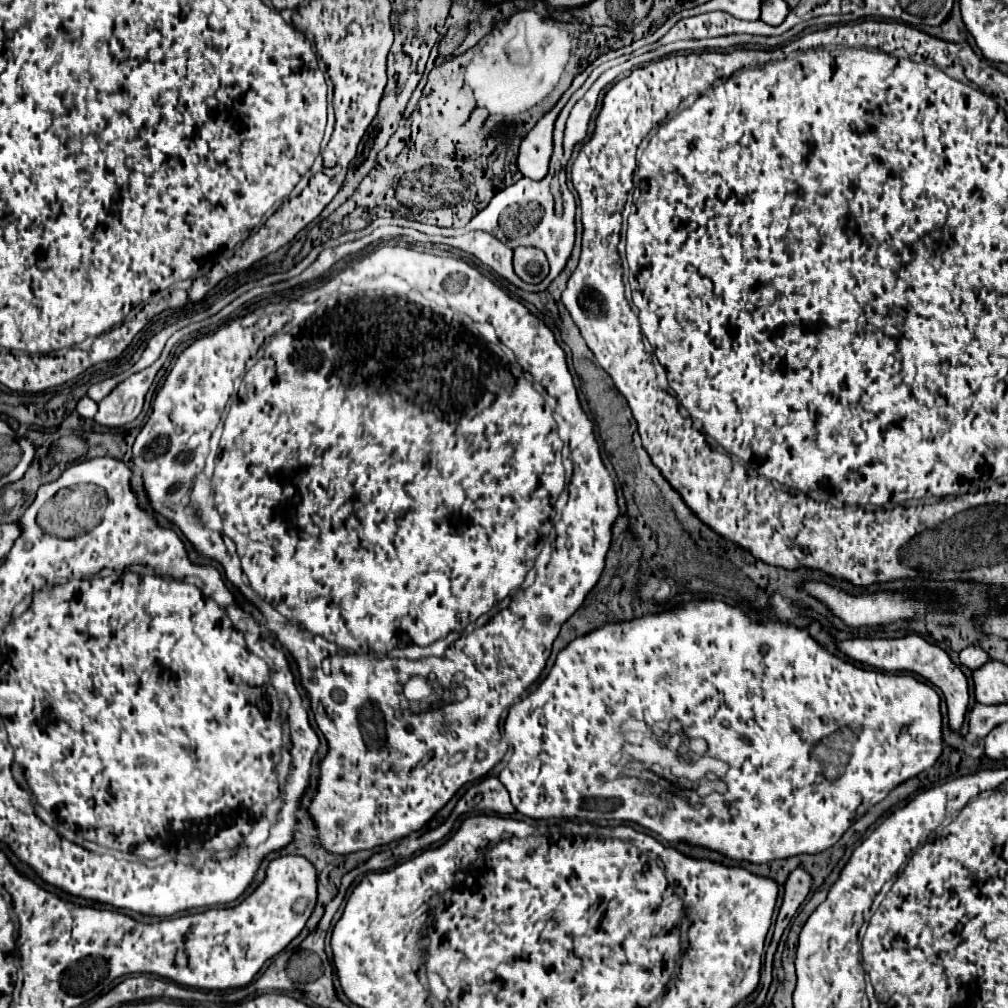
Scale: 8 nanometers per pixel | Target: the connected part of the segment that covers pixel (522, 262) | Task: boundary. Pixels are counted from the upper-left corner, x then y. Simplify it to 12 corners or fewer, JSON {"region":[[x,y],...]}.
{"region":[[515,248],[513,266],[521,280],[539,284],[549,274],[539,248]]}

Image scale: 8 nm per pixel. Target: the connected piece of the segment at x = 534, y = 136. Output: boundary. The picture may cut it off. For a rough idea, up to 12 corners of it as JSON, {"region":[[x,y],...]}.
{"region":[[585,70],[523,138],[517,168],[541,180],[553,156],[555,120],[587,80]]}

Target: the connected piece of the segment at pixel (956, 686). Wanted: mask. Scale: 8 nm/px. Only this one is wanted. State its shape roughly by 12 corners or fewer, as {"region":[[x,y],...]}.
{"region":[[919,634],[853,638],[839,650],[885,672],[911,670],[941,688],[961,728],[969,682]]}

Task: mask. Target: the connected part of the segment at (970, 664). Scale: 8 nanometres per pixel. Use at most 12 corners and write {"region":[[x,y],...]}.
{"region":[[967,646],[959,660],[969,670],[977,670],[989,660],[981,646]]}

